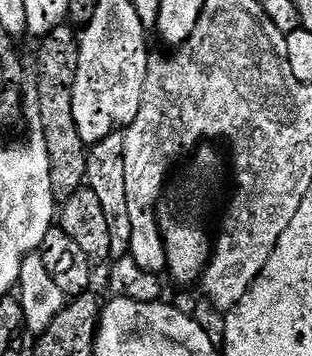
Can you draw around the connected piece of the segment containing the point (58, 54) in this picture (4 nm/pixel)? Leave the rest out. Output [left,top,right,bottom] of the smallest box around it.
[33,23,88,198]

